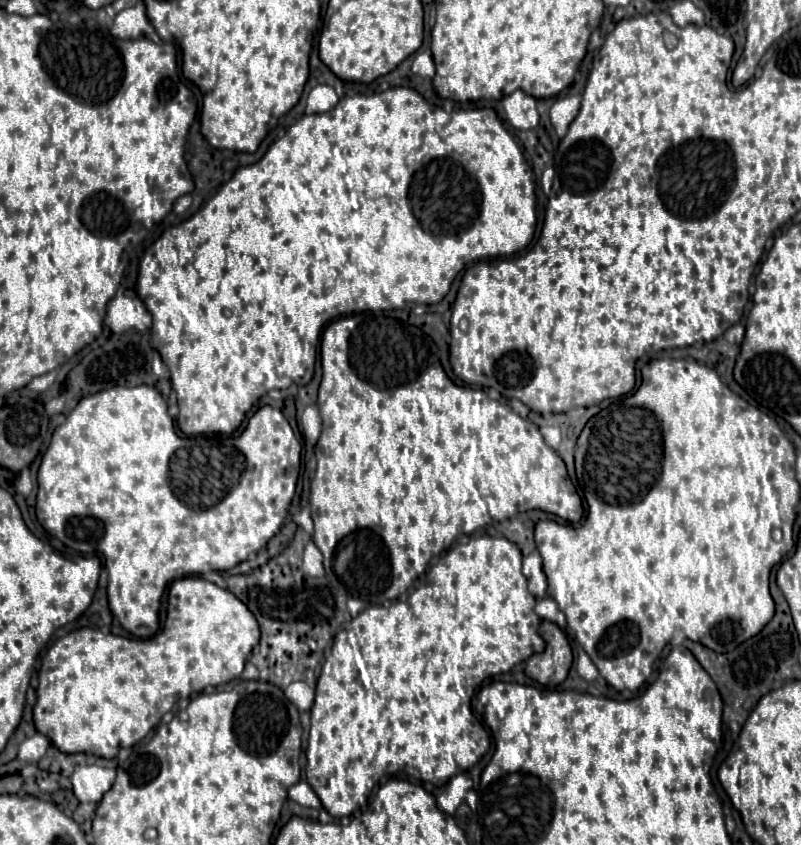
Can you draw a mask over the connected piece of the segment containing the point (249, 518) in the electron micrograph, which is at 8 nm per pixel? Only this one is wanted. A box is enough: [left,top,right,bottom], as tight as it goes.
[36,385,300,639]

